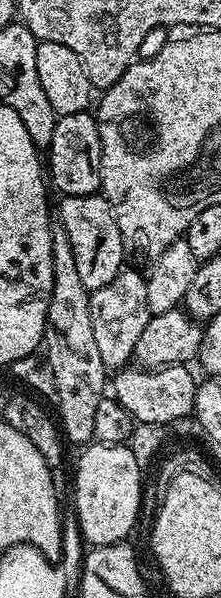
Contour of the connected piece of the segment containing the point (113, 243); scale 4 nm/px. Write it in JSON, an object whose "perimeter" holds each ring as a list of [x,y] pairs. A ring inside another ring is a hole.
{"perimeter":[[[104,194],[67,195],[60,200],[60,226],[64,227],[71,241],[71,253],[75,253],[75,265],[79,268],[79,277],[90,293],[107,285],[122,269],[121,263],[127,252],[127,241],[121,236],[119,225],[113,216],[113,206],[105,199]]]}

